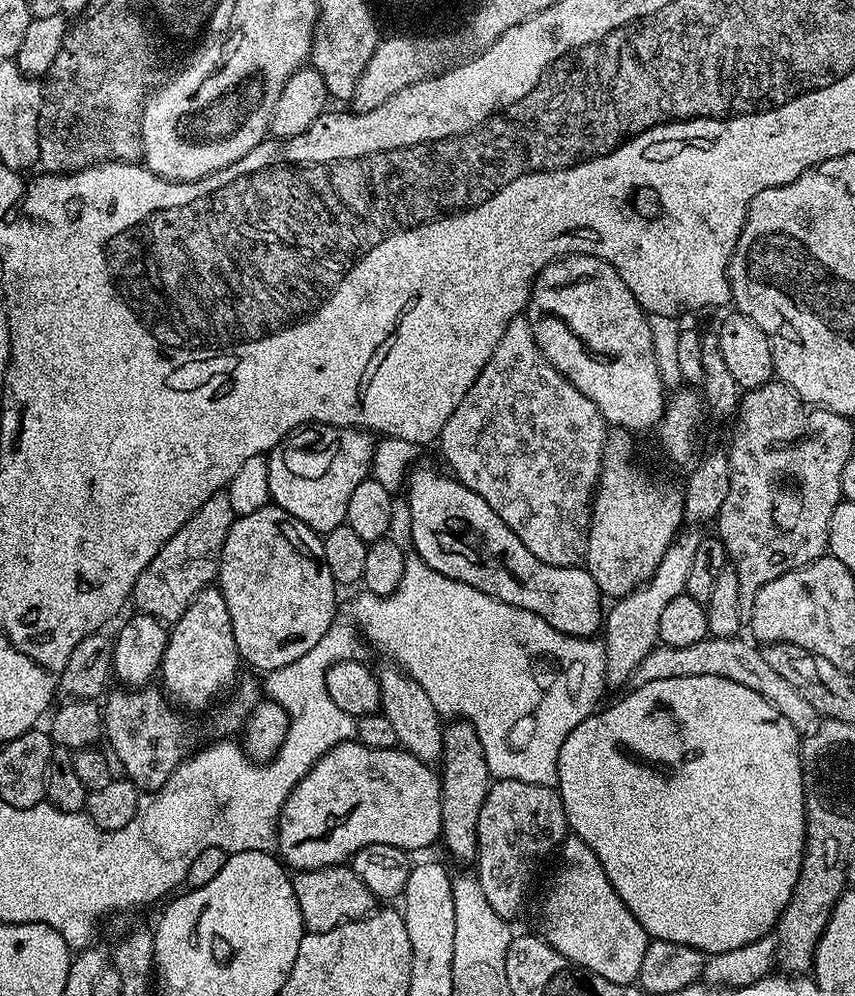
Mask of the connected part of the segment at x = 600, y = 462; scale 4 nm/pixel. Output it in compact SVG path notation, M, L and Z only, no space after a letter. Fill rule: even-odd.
M524 318L512 320L506 334L494 346L490 362L482 366L482 374L466 390L466 398L458 402L458 410L450 414L450 422L442 430L438 448L444 451L451 475L474 494L490 502L490 510L522 538L522 546L534 558L550 566L571 568L585 559L588 551L588 526L592 523L592 501L600 470L604 466L604 443L608 441L610 425L604 415L575 388L538 350L532 325Z

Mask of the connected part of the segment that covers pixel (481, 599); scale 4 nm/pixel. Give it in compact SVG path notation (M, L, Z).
M415 554L408 556L406 570L402 574L402 582L396 592L391 592L389 596L376 596L367 590L361 591L361 593L361 596L352 604L352 616L356 619L357 626L364 631L365 638L378 651L385 652L392 659L389 661L399 665L411 680L418 682L418 686L422 686L422 690L426 690L426 698L430 698L430 702L434 702L441 717L469 720L474 726L474 730L478 730L478 738L482 742L484 752L532 752L532 784L547 788L556 788L559 785L558 754L562 750L562 742L566 742L566 738L570 734L570 730L574 730L574 726L578 726L587 716L591 716L593 712L597 711L598 705L601 703L601 701L599 702L600 695L603 694L604 688L606 689L604 678L606 658L604 657L603 643L592 638L562 634L558 630L554 630L554 626L550 626L545 620L538 618L538 614L530 614L530 610L515 608L490 594L482 594L482 590L474 590L474 586L470 586L466 582L446 578L446 574L438 574L438 570L430 570L430 566L426 566L426 562L422 562L420 557Z

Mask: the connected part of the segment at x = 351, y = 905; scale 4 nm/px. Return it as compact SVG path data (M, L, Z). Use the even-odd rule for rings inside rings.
M351 866L306 868L292 876L292 885L308 932L329 932L351 920L363 920L378 904L378 897L354 874Z

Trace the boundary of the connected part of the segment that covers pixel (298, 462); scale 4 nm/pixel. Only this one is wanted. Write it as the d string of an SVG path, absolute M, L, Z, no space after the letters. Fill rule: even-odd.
M309 424L296 429L267 453L271 503L318 534L334 530L345 523L346 505L358 482L369 479L373 447L373 433L362 428Z

